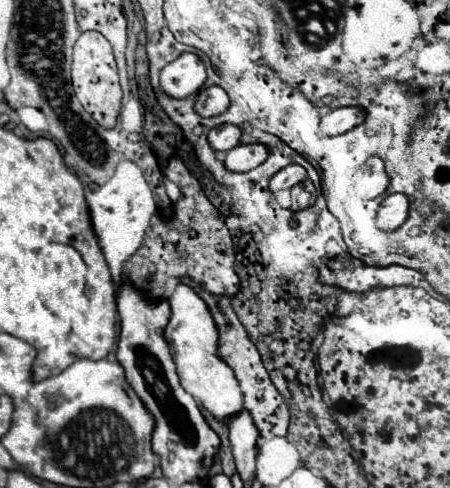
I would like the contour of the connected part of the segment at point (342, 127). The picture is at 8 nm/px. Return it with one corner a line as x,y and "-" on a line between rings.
359,106
335,108
323,116
319,132
323,136
337,136
337,134
343,134
343,132
359,126
363,120
365,120
365,110

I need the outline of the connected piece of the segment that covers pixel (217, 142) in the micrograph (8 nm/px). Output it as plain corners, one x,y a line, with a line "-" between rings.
219,124
219,126
209,130
207,138
215,150
227,152
241,142
241,128
235,124

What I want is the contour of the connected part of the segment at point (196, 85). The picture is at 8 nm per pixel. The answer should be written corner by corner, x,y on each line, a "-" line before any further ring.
181,54
161,70
161,88
173,98
185,98
199,92
207,72
197,54

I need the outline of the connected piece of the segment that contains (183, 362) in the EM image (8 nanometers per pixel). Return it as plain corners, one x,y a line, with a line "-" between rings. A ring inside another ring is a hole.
179,284
167,302
171,306
171,318
165,328
165,340
171,344
181,386
217,420
227,420
229,416
241,412
241,388
233,376
233,368
229,368
229,364
225,364
217,354
219,332
207,304
187,284

